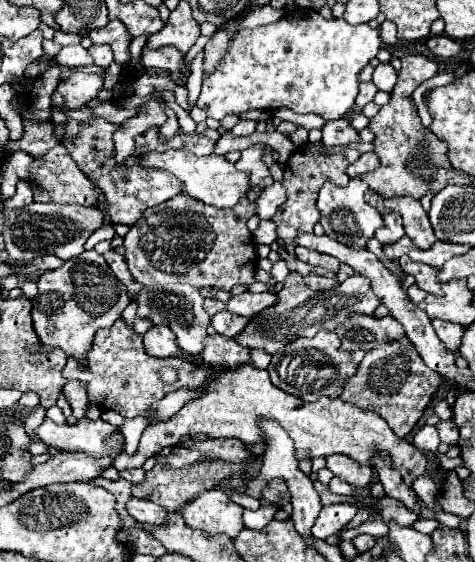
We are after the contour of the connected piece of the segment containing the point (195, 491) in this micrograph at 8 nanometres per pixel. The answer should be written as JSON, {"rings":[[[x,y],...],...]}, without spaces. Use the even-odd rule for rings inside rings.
{"rings":[[[205,461],[205,463],[195,463],[191,467],[174,469],[156,463],[153,469],[145,472],[144,481],[133,486],[132,495],[134,497],[143,497],[143,499],[151,499],[153,503],[161,505],[167,511],[179,511],[187,501],[195,499],[201,491],[213,489],[225,477],[229,477],[233,473],[239,473],[241,469],[247,469],[247,465],[249,465],[249,461],[241,463],[241,465],[233,465],[233,463],[225,463],[225,461]]]}

